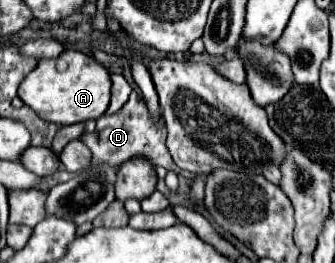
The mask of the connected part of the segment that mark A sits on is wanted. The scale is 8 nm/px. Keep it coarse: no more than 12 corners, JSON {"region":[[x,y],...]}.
{"region":[[81,51],[39,61],[19,97],[57,125],[99,119],[109,71]]}

